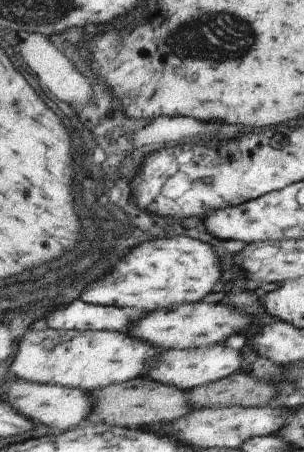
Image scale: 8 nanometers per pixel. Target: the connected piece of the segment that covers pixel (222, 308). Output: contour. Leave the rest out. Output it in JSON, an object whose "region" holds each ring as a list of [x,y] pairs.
{"region":[[[200,300],[199,302],[192,302],[192,303],[177,305],[176,307],[174,307],[174,309],[166,308],[166,309],[159,309],[156,311],[151,311],[151,312],[145,312],[138,319],[131,321],[131,324],[127,327],[127,334],[131,338],[136,338],[137,340],[145,341],[146,343],[149,343],[151,346],[155,346],[156,348],[161,349],[161,350],[170,349],[170,348],[192,349],[192,348],[197,348],[200,346],[213,346],[216,344],[222,344],[222,343],[224,343],[224,339],[227,339],[227,337],[230,337],[230,335],[232,335],[232,334],[237,334],[238,331],[253,330],[253,329],[244,329],[244,327],[246,327],[246,325],[248,325],[248,323],[250,323],[250,319],[248,319],[248,317],[246,317],[246,315],[242,315],[242,313],[240,313],[240,315],[238,315],[238,311],[232,311],[232,309],[230,309],[226,305],[222,305],[222,304],[218,304],[218,303],[209,304],[209,303],[204,303]]]}

